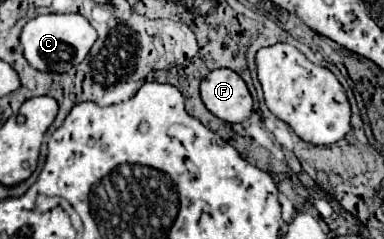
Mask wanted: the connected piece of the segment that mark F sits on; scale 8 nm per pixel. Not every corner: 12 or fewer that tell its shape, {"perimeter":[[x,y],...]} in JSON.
{"perimeter":[[233,69],[201,83],[205,107],[227,123],[253,111],[253,97]]}

